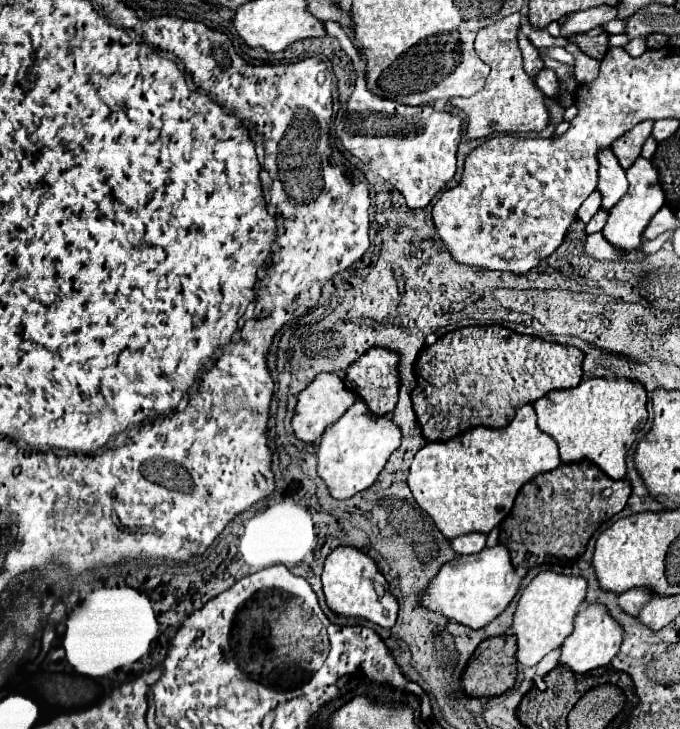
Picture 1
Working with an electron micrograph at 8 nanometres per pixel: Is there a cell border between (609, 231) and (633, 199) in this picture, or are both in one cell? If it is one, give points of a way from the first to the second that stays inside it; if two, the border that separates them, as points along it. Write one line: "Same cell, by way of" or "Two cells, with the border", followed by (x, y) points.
Same cell, by way of (619, 214)

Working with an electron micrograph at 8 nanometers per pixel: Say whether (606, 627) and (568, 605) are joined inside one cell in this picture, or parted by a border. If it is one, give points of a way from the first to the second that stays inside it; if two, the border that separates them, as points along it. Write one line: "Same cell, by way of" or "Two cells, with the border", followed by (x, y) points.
Two cells, with the border (561, 647), (564, 640), (574, 631), (574, 620), (578, 615), (581, 605), (585, 604)

